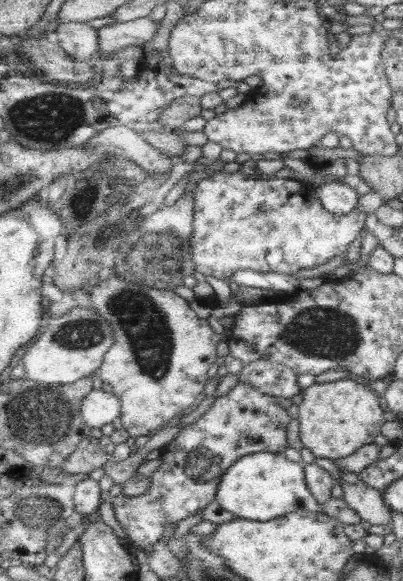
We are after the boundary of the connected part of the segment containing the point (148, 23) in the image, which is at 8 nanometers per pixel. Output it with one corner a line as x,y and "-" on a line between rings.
148,16
121,23
110,23
99,28
101,37
101,58
115,56
127,46
142,46
145,41
151,41
157,25

